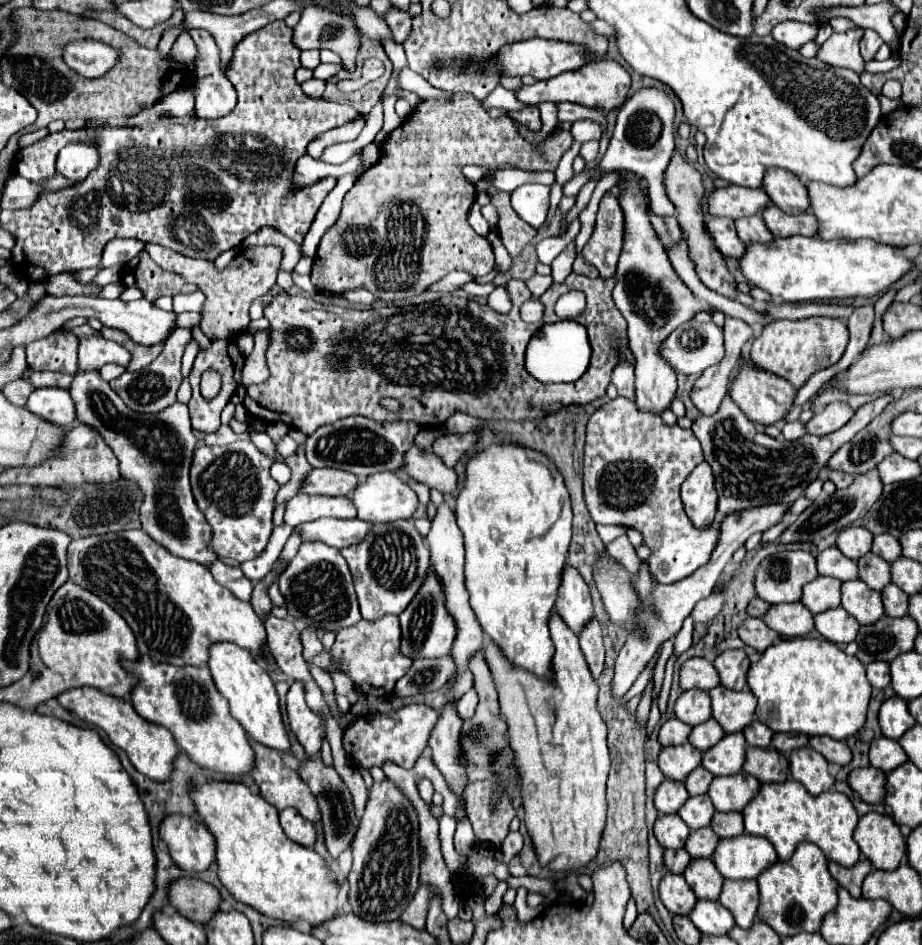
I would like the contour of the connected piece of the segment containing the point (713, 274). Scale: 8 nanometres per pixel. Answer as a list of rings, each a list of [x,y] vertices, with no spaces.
[[[674,151],[666,171],[664,171],[664,187],[666,187],[666,193],[668,193],[668,199],[674,203],[676,211],[678,211],[678,225],[680,229],[684,231],[684,237],[686,237],[686,243],[688,243],[688,251],[690,251],[690,259],[694,261],[694,267],[696,267],[696,273],[700,277],[700,281],[716,291],[716,293],[722,293],[724,297],[730,297],[730,299],[738,299],[736,295],[740,293],[738,287],[736,287],[736,279],[734,275],[728,271],[726,267],[726,261],[722,257],[722,253],[718,251],[712,235],[708,233],[708,227],[706,227],[706,217],[700,209],[700,203],[702,203],[702,197],[704,197],[704,185],[702,185],[702,175],[678,153]]]

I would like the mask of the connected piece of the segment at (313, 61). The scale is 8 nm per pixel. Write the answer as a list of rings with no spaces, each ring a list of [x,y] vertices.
[[[302,51],[302,65],[308,69],[316,69],[320,65],[320,51]]]

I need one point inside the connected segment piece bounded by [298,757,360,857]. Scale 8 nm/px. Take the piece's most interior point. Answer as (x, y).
(333, 796)

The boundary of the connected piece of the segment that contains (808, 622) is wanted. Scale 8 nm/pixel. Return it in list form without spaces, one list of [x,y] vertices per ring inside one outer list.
[[[800,601],[778,603],[766,611],[764,623],[782,637],[798,637],[814,629],[814,615]]]

